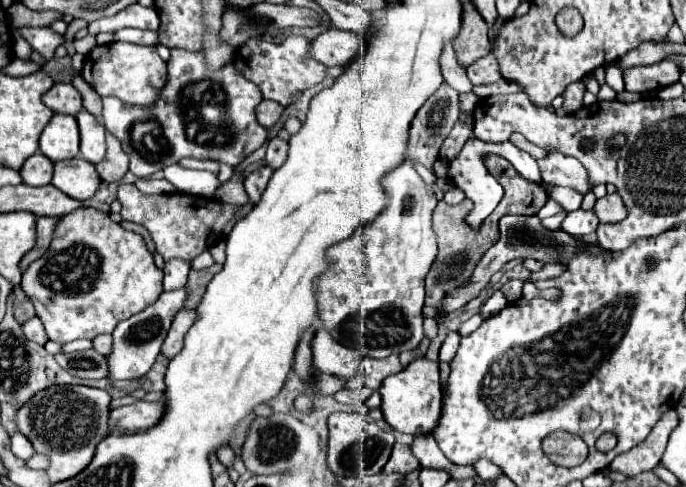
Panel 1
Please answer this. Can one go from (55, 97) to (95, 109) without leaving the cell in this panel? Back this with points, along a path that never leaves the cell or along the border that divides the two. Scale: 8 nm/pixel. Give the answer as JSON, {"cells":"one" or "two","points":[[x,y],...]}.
{"cells":"two","points":[[72,83],[77,88],[77,91],[81,94],[84,108]]}

